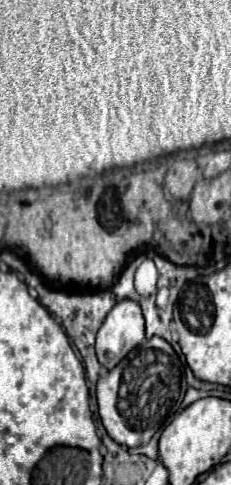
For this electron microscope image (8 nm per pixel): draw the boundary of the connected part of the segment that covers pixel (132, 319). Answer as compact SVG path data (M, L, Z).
M122 299L110 309L98 331L96 337L98 361L106 369L112 369L144 339L146 339L144 317L140 303L132 299Z

